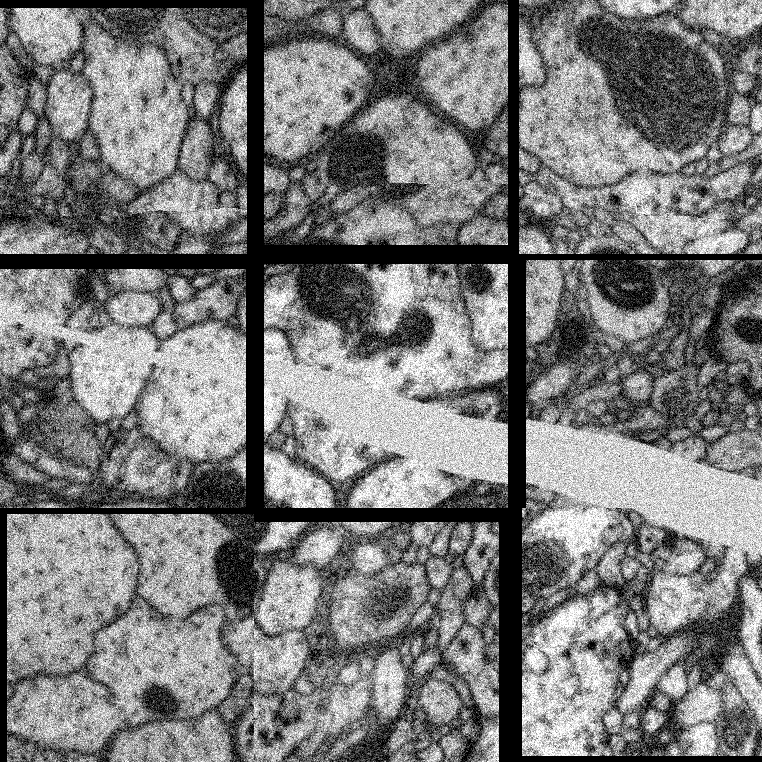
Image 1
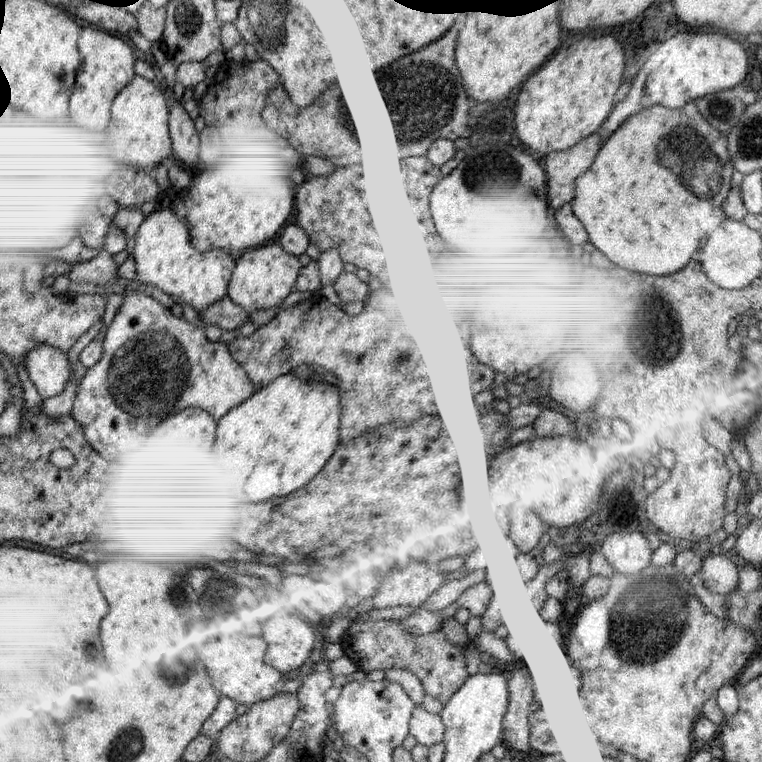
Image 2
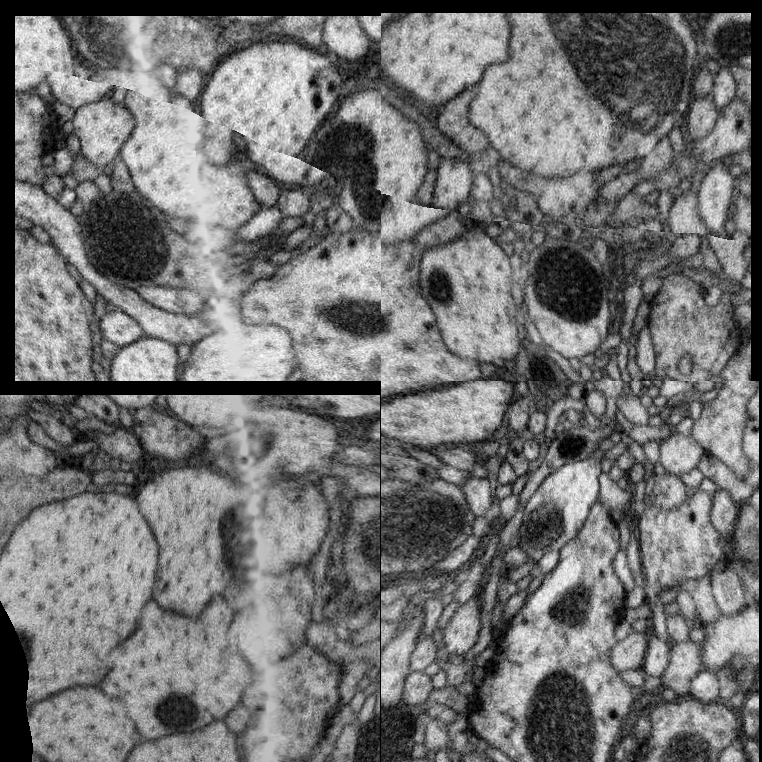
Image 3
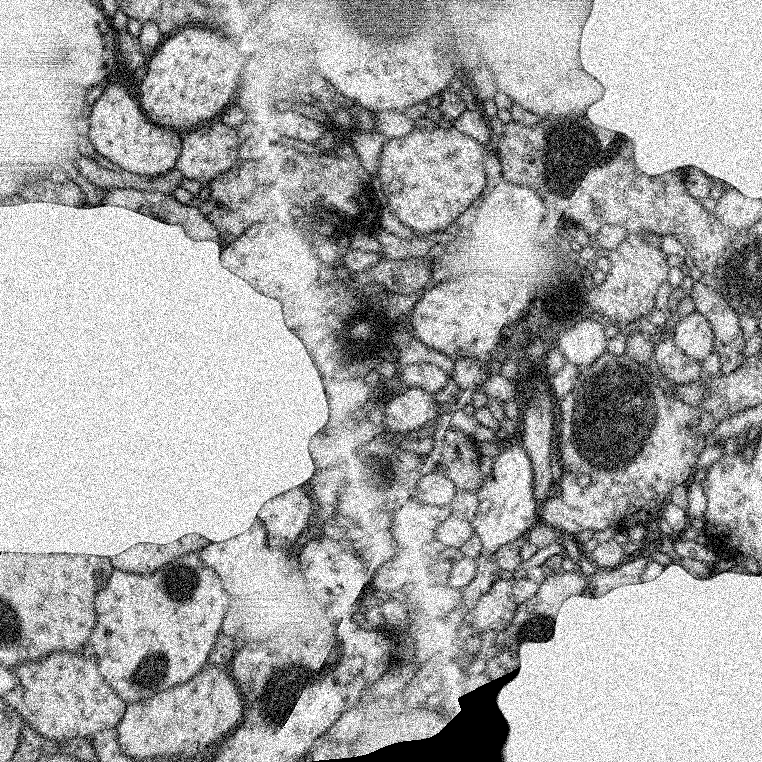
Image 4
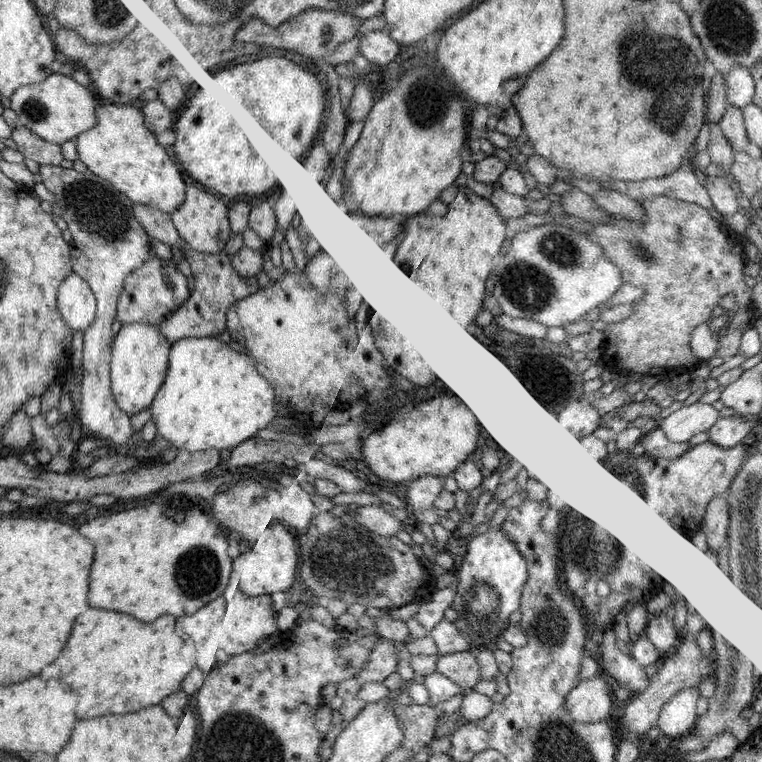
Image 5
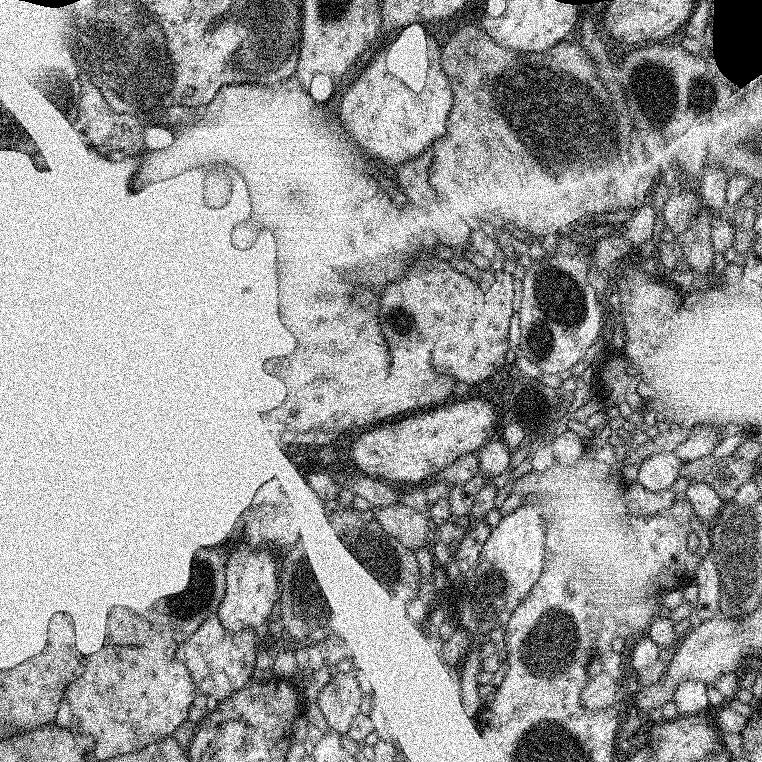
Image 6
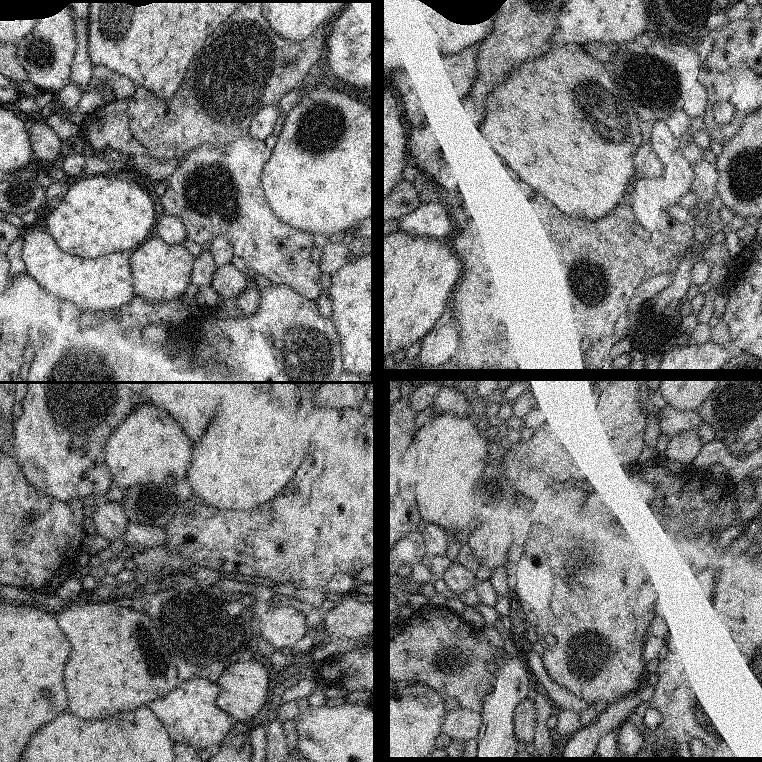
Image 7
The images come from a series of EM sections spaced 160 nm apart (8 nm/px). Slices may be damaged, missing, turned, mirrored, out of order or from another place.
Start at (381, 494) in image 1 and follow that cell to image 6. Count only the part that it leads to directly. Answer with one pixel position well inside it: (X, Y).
(408, 451)

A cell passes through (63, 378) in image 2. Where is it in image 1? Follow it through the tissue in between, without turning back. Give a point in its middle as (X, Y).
(138, 309)

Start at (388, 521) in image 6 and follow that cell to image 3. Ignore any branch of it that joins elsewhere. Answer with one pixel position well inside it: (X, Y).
(478, 490)

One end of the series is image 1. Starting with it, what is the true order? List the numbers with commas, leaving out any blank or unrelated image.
1, 3, 6, 5, 4, 2, 7

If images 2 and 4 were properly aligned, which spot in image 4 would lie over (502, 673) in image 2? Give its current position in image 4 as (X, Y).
(520, 472)

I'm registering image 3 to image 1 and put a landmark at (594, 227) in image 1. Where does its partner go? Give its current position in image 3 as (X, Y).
(546, 236)

